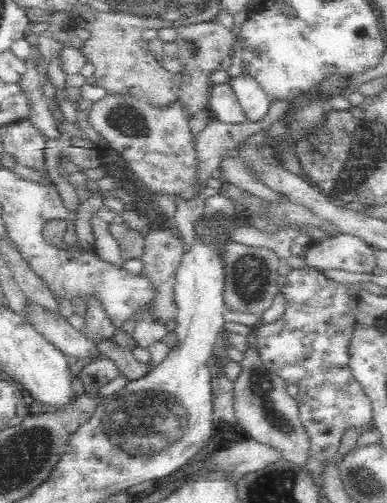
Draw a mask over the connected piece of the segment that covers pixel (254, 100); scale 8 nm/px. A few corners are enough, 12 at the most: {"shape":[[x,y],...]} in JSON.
{"shape":[[242,70],[231,77],[245,121],[266,120],[272,100]]}

